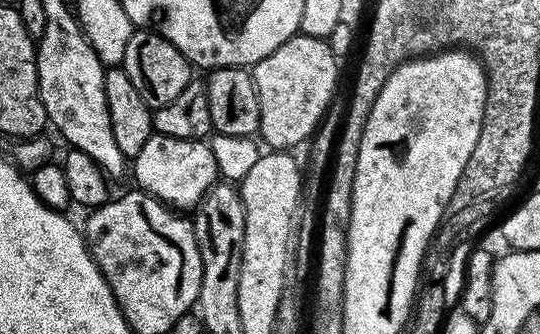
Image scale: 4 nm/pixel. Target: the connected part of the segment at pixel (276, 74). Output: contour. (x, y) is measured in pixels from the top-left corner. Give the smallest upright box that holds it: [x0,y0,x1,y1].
[253,34,340,149]

